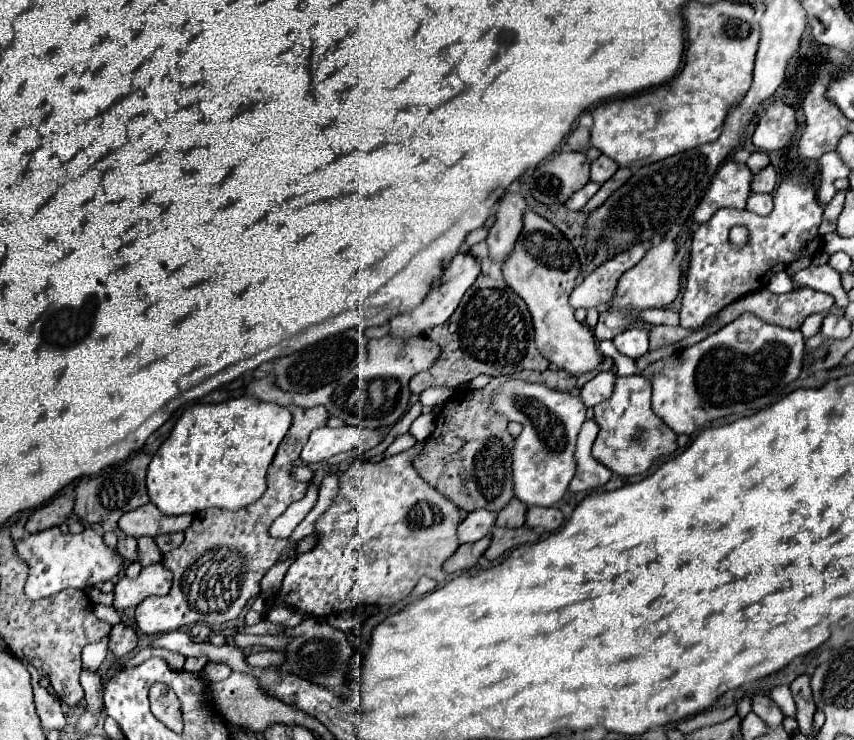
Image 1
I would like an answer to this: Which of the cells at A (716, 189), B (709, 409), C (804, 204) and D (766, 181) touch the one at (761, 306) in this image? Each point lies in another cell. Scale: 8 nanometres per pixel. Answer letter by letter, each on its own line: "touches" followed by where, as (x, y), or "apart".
A: apart
B: touches (735, 319)
C: touches (740, 297)
D: apart

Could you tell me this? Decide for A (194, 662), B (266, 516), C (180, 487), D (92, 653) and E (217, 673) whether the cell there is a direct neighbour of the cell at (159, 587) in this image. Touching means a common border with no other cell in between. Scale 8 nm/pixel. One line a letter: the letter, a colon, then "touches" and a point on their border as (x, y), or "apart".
A: apart
B: touches (165, 593)
C: apart
D: apart
E: apart

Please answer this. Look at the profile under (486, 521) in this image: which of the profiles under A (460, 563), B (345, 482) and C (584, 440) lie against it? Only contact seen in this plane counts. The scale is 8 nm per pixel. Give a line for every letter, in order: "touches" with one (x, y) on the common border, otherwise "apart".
A: touches (476, 540)
B: touches (457, 533)
C: apart

